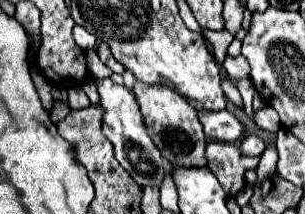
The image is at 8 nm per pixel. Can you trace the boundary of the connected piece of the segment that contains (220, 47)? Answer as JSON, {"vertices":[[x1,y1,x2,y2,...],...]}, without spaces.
{"vertices":[[204,31,204,37,214,45,216,61,222,63,224,57,226,57,228,45,234,41,234,35,232,33,226,33,226,31]]}

